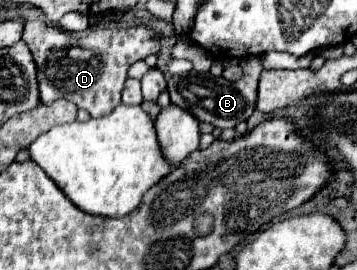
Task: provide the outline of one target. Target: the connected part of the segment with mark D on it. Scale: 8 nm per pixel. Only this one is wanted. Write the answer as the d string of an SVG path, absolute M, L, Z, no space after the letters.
M33 20L25 24L23 42L29 46L37 62L41 102L53 104L55 100L65 98L77 104L77 108L87 110L93 118L105 116L121 104L129 66L149 54L157 54L161 48L159 32L143 24L115 30L93 30L87 36L75 38L75 34L49 26L43 20Z

